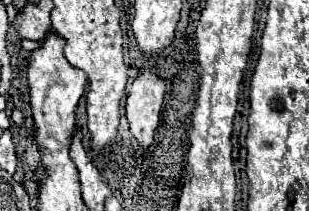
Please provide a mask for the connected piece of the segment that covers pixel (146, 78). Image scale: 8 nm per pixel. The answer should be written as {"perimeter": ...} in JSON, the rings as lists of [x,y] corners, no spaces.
{"perimeter":[[[151,71],[139,73],[127,93],[127,121],[137,143],[147,149],[153,143],[163,107],[165,83]]]}

